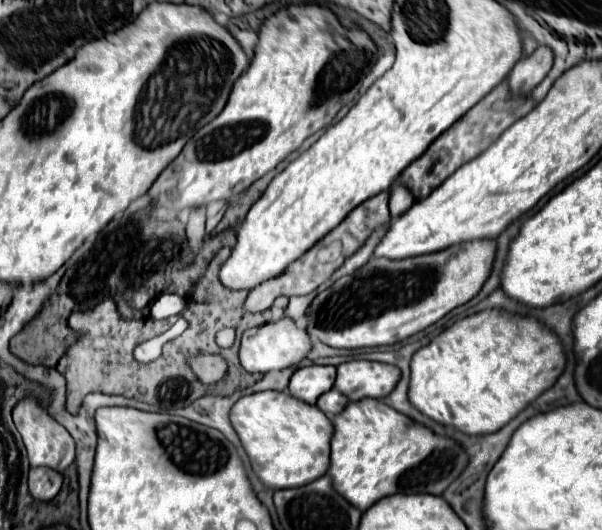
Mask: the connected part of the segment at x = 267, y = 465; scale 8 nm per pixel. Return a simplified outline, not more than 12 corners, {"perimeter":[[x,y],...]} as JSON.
{"perimeter":[[254,392],[230,422],[274,490],[326,474],[332,424],[286,392]]}

